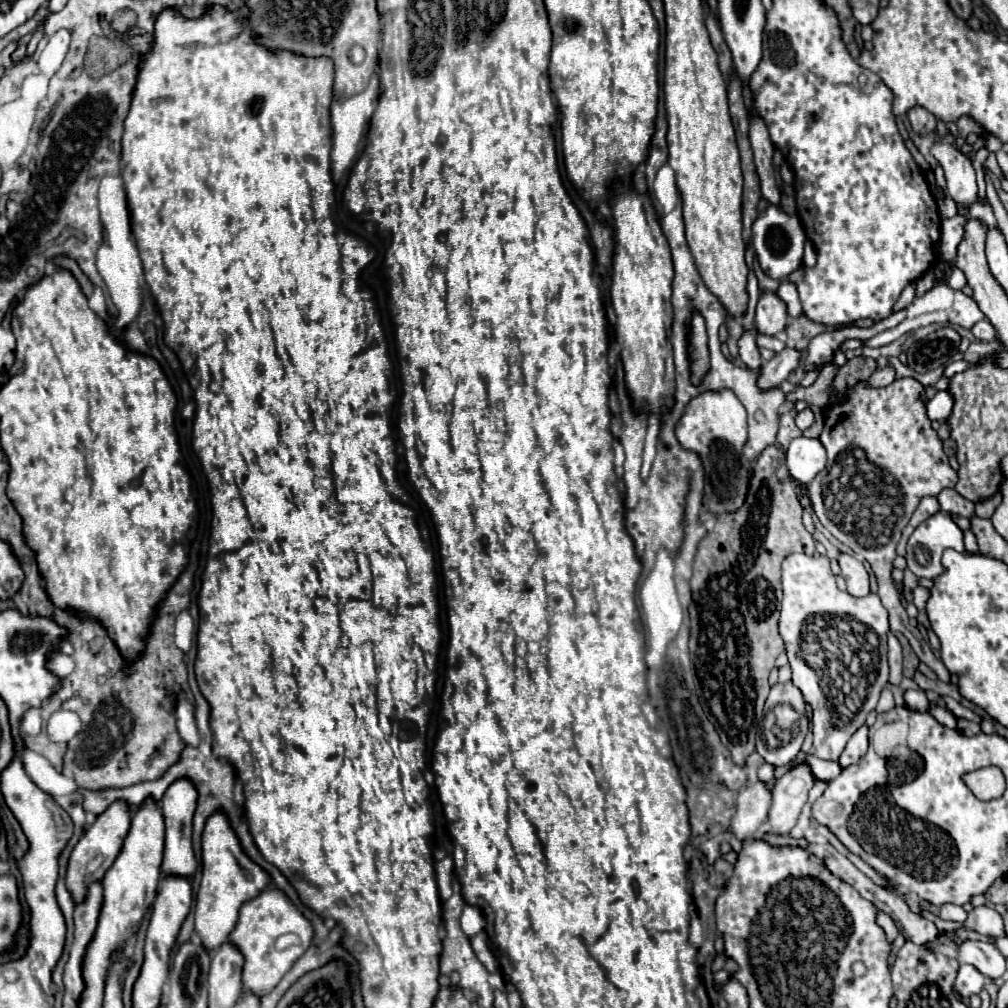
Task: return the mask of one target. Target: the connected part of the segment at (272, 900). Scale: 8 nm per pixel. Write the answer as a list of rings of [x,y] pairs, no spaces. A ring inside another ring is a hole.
[[[268,887],[240,907],[240,919],[228,939],[234,941],[234,945],[238,945],[242,955],[246,955],[246,963],[242,969],[244,989],[248,989],[256,995],[264,995],[278,985],[282,975],[312,945],[312,925],[310,925],[310,921],[306,921],[304,913],[286,897],[284,891],[280,891],[276,887]],[[286,933],[300,935],[300,945],[292,945],[292,947],[278,951],[276,939]]]

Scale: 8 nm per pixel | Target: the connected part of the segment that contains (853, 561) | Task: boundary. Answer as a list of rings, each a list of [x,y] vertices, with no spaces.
[[[842,553],[838,561],[840,561],[842,577],[846,579],[848,585],[848,593],[854,597],[866,597],[870,593],[870,577],[862,561],[848,553]]]

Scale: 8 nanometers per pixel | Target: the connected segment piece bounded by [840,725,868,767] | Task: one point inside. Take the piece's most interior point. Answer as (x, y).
(857, 746)

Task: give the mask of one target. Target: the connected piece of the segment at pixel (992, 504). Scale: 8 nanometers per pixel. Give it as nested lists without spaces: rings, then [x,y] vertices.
[[[997,492],[993,496],[986,501],[976,503],[976,506],[979,507],[979,517],[986,519],[990,519],[992,517],[994,511],[996,510],[996,507],[998,507],[998,505],[1000,505],[1000,503],[1002,502],[1002,495],[1000,492]]]

